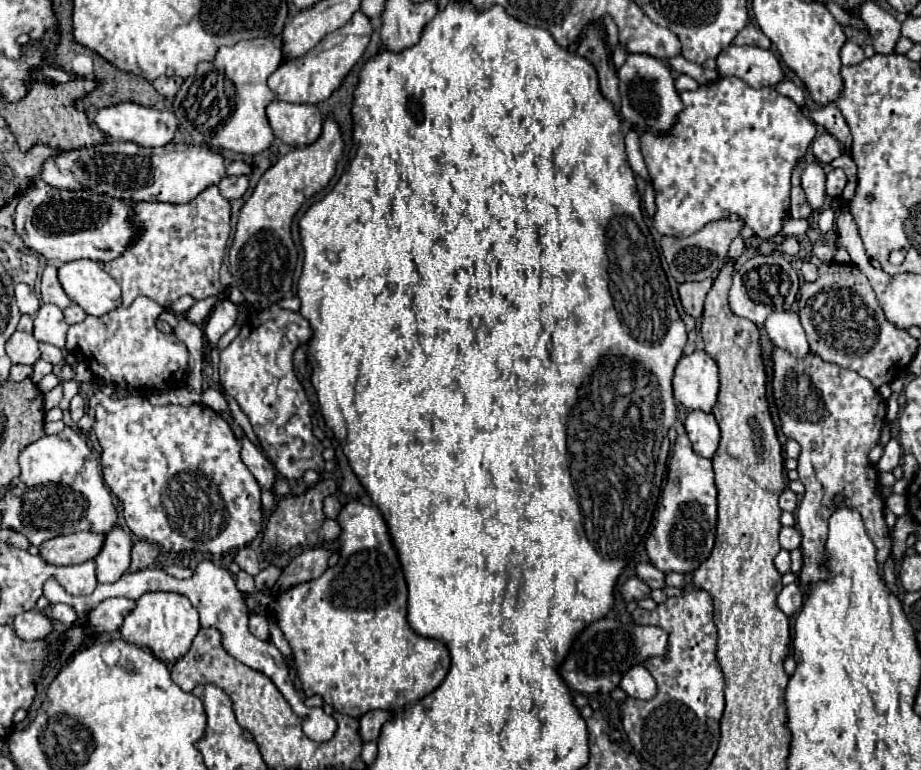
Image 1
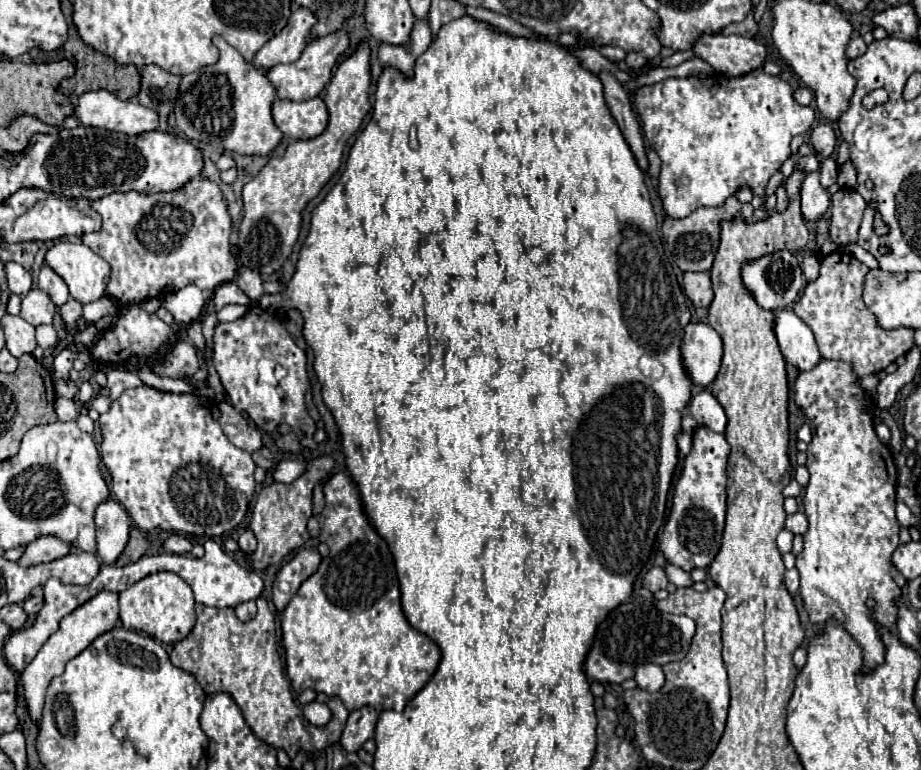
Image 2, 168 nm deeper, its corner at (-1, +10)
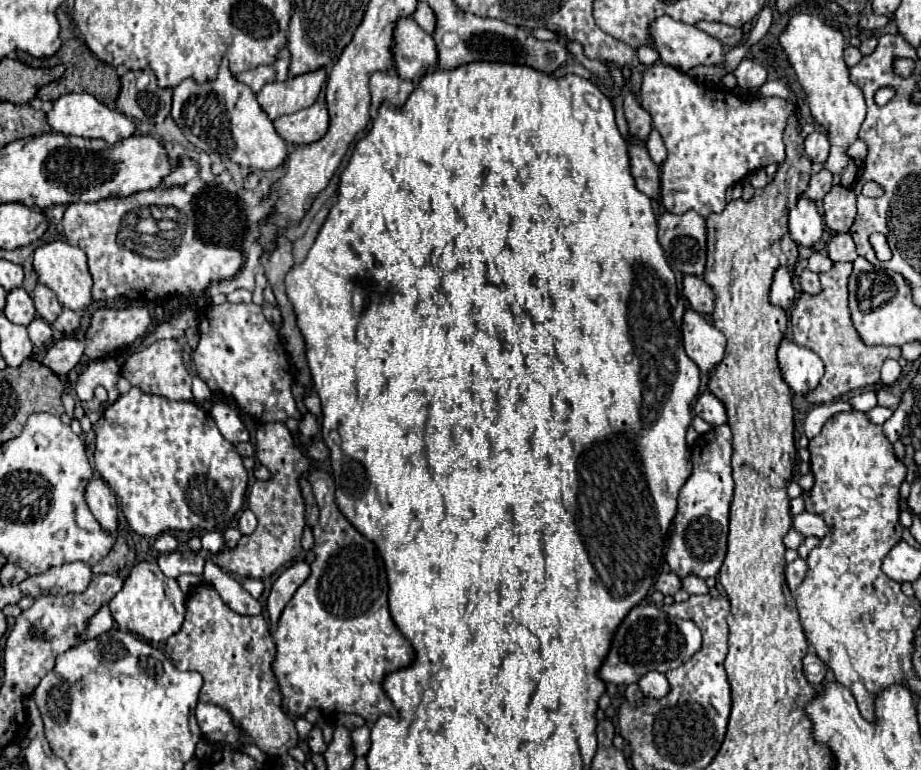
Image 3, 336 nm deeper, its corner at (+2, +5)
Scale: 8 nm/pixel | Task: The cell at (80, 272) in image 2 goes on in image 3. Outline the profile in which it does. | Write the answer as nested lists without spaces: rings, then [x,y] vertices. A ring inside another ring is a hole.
[[[62,240],[38,246],[34,250],[34,272],[38,274],[40,284],[44,284],[56,292],[58,302],[64,308],[82,310],[84,306],[88,306],[92,302],[92,276],[88,272],[86,254],[80,248],[70,246],[68,242],[62,242]]]

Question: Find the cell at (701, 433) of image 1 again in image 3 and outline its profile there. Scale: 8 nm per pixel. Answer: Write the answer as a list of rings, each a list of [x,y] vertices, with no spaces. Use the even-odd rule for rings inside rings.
[[[708,390],[698,396],[698,400],[694,404],[694,414],[704,418],[712,426],[726,424],[726,408],[724,408],[724,404]]]

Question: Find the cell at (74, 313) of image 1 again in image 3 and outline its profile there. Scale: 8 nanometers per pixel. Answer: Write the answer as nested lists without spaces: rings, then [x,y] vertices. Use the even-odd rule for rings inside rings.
[[[64,308],[64,310],[62,310],[62,314],[54,320],[52,328],[54,328],[54,330],[58,330],[60,334],[64,334],[64,336],[74,336],[74,334],[76,334],[76,330],[80,328],[80,316],[78,316],[74,310]]]

